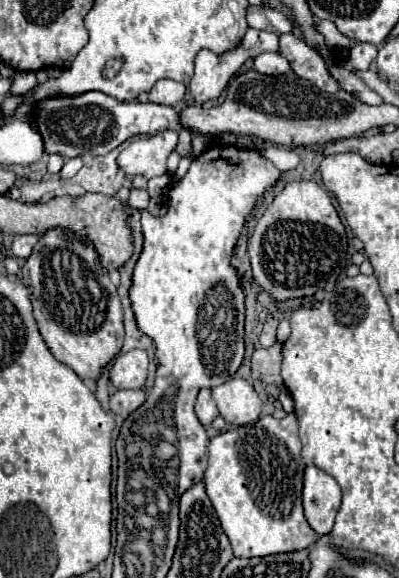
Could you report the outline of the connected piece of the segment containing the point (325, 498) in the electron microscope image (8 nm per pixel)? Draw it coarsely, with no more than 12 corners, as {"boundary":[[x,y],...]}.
{"boundary":[[305,468],[301,498],[309,526],[329,534],[341,504],[337,482]]}

